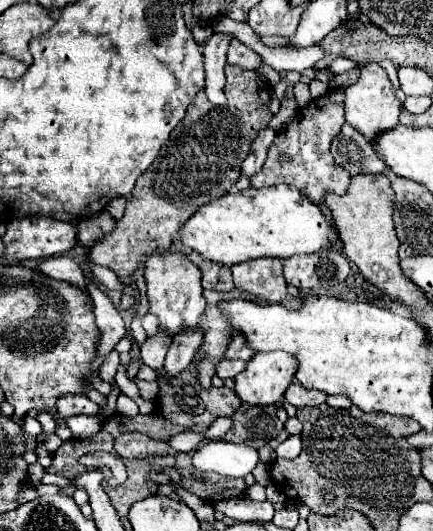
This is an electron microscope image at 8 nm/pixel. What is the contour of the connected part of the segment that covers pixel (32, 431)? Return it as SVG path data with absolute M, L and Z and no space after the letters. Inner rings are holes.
M25 417L23 419L23 429L25 429L25 433L29 433L31 437L39 437L41 433L43 433L43 425L35 419L35 417Z

